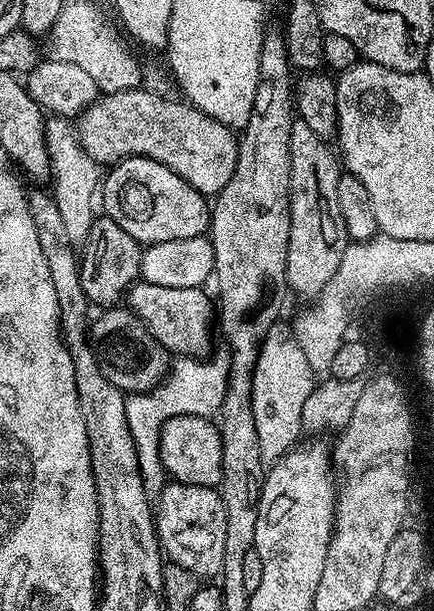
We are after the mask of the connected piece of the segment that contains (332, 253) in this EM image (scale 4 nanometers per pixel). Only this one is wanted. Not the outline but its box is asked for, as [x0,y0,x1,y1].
[285,122,351,301]

